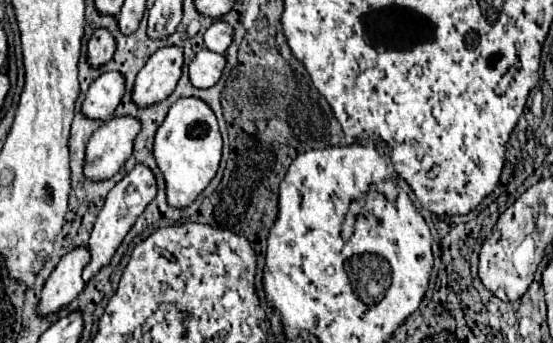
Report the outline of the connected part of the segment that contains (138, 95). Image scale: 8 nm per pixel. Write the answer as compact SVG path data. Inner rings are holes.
M180 46L158 48L136 76L132 100L140 106L150 106L168 98L182 76L182 66L184 54Z

